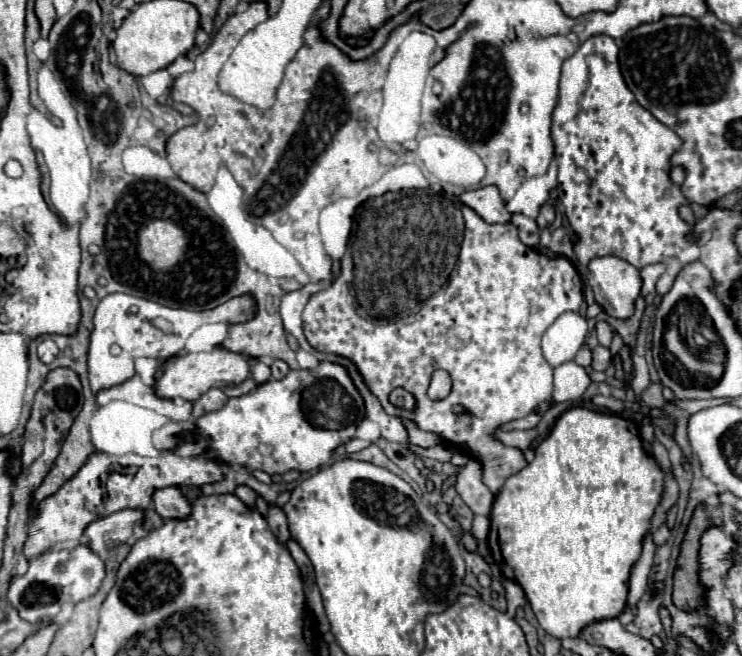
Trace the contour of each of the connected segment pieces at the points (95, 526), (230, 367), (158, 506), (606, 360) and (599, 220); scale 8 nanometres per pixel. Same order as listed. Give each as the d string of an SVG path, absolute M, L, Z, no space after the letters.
M133 508L133 510L121 510L115 512L103 520L97 520L93 524L87 526L85 536L91 540L89 546L93 552L101 552L105 548L105 540L103 536L109 534L113 542L123 544L127 538L133 536L133 530L137 526L141 526L145 520L145 512L141 508Z
M215 348L211 352L197 352L197 354L185 354L167 360L163 374L157 378L157 394L163 398L183 398L189 402L195 402L201 394L205 394L209 388L225 388L225 386L237 386L249 376L249 360L243 354Z
M161 488L153 494L155 512L163 518L185 520L191 516L191 500L181 492L181 488Z
M597 346L593 350L593 362L591 362L591 368L597 370L597 372L603 372L607 366L611 366L611 354L607 348L603 346Z
M593 36L563 62L559 102L551 126L555 160L559 164L559 200L577 236L573 250L583 266L597 256L613 254L637 268L645 268L691 246L691 226L679 216L679 208L689 206L689 200L683 196L681 186L675 186L669 178L671 156L681 148L683 140L649 110L641 108L623 80L617 54L619 48L613 38Z

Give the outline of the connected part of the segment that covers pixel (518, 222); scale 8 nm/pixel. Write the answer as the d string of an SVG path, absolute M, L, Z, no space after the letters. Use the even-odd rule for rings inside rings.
M513 214L511 224L519 228L519 238L527 246L537 246L539 244L539 226L533 218L527 218L523 214Z

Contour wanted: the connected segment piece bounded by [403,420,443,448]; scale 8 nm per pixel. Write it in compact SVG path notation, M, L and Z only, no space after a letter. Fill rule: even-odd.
M403 420L405 428L409 430L409 440L415 444L415 446L421 446L421 448L431 448L431 446L437 446L441 444L441 436L433 434L433 432L425 432L421 428L417 428L417 424L413 420Z

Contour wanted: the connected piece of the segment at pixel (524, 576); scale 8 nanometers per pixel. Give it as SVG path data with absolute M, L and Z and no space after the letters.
M571 408L571 410L563 412L559 416L559 420L555 422L555 426L551 428L549 436L537 446L535 460L531 464L527 464L521 472L507 478L507 482L503 484L499 494L495 496L495 502L493 502L493 508L491 508L491 514L489 514L491 530L489 530L487 542L489 542L493 558L495 558L497 566L501 568L501 572L509 580L515 580L525 590L525 598L531 604L531 610L533 610L539 626L547 634L551 634L553 638L559 638L559 640L577 638L585 626L601 622L601 620L617 618L623 612L623 608L626 608L627 604L631 568L641 556L643 538L649 532L651 516L653 516L657 504L661 502L663 482L665 482L665 472L661 470L659 462L645 452L643 440L641 440L641 434L639 434L639 426L633 420L589 408Z

